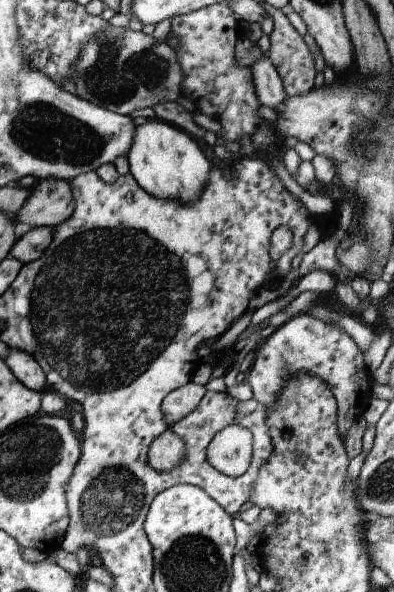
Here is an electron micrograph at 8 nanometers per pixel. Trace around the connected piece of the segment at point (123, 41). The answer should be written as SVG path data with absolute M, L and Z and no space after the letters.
M109 24L105 31L97 31L97 35L89 39L86 47L81 47L81 55L73 65L71 80L75 84L76 95L79 98L108 111L128 116L137 109L155 107L161 101L176 101L181 95L183 73L175 51L165 40L157 40L153 35L147 35L143 31L133 31L130 27L117 28Z

